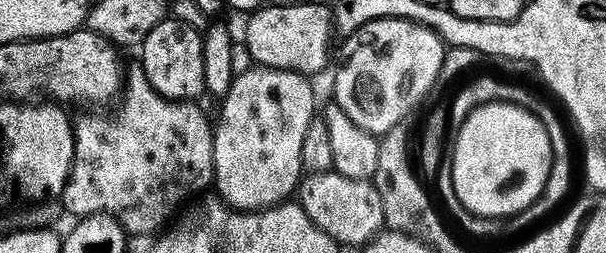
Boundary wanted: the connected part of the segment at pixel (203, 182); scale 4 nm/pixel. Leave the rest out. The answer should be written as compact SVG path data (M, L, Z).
M134 65L133 67L134 68L132 68L131 71L129 68L124 75L124 86L120 92L120 102L117 104L117 107L119 106L118 120L109 119L108 116L102 115L106 113L82 113L82 116L80 116L79 119L75 118L73 120L74 156L72 157L72 165L70 166L70 176L62 190L60 202L65 210L71 211L77 217L84 215L111 215L112 218L118 220L119 225L121 225L131 236L150 234L150 236L153 236L155 232L157 232L159 228L161 228L163 224L165 224L167 220L169 220L171 216L183 206L183 204L193 200L195 197L201 196L203 192L213 184L214 129L211 116L209 119L209 117L197 107L199 105L197 102L182 102L180 100L165 99L148 83L148 78L144 75L144 69L139 65Z

